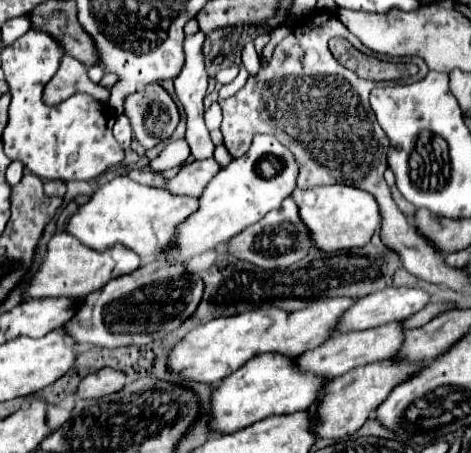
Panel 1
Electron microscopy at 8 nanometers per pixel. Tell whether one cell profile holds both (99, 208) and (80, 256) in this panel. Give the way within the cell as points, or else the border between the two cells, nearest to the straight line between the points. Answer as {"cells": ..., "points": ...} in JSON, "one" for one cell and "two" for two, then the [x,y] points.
{"cells":"two","points":[[65,226],[69,233],[72,233],[84,246],[91,247],[92,250],[104,251],[109,247],[123,244],[139,255],[142,259],[142,264]]}

